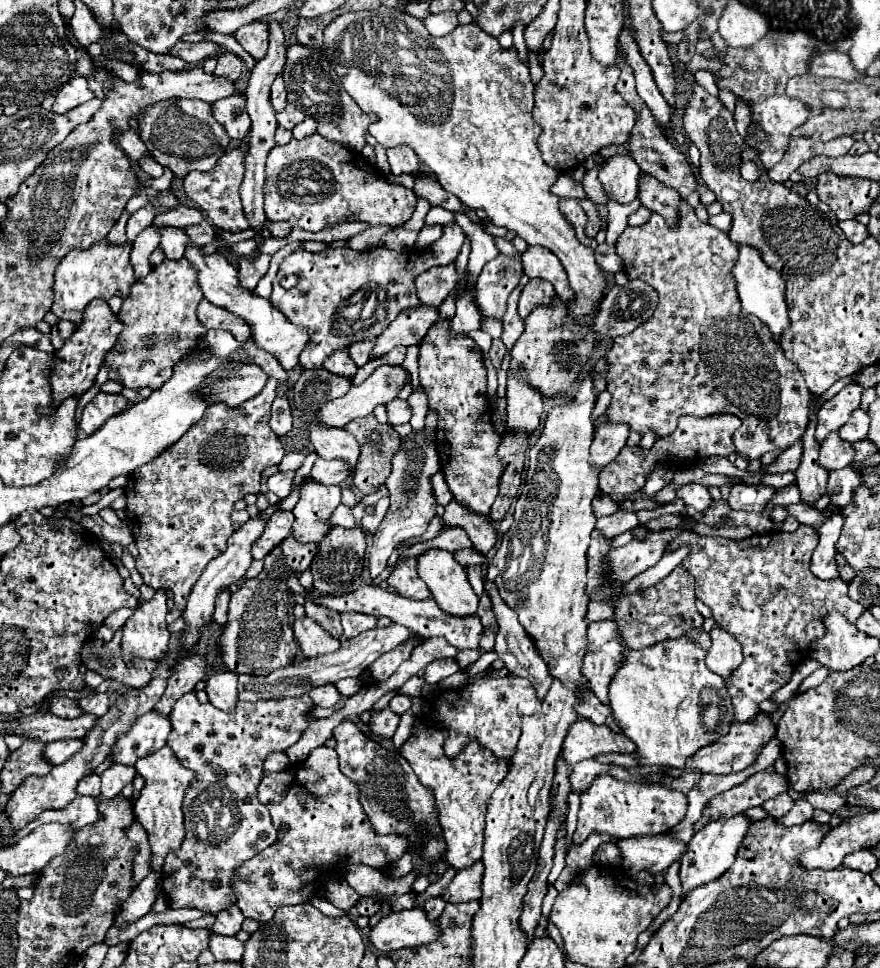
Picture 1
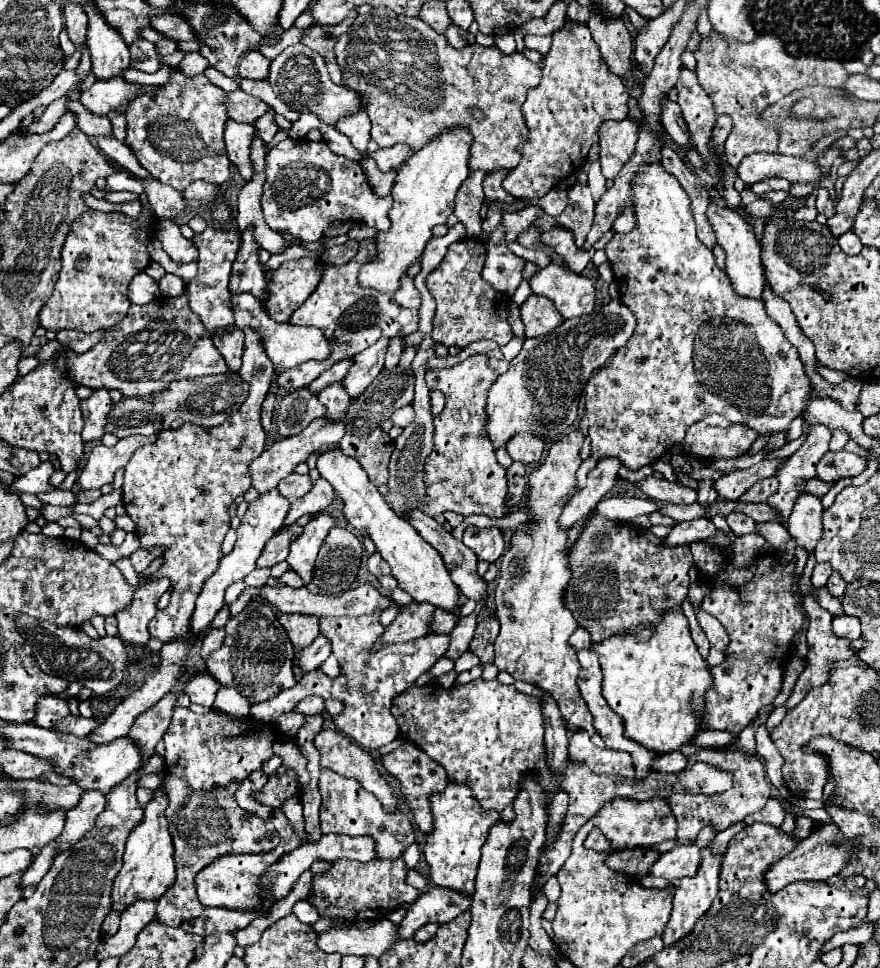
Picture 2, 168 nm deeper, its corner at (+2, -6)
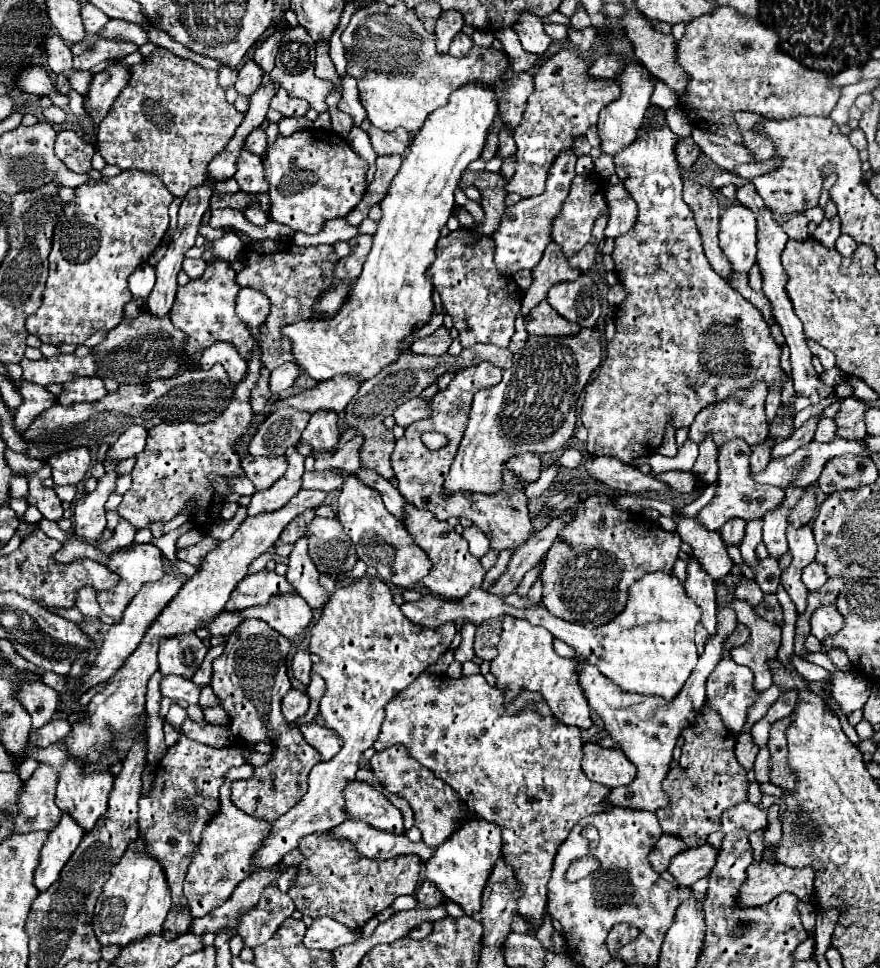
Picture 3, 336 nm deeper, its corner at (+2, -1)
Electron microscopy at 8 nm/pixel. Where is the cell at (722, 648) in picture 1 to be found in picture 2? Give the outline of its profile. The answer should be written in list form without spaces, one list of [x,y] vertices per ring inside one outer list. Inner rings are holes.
[[[701,608],[695,610],[695,616],[699,620],[699,626],[703,628],[703,632],[707,634],[707,638],[711,642],[711,652],[707,656],[707,664],[709,666],[717,666],[717,664],[725,662],[727,646],[729,646],[729,638],[727,638],[725,628],[721,626],[721,622],[717,618],[713,618],[711,614],[703,612]]]

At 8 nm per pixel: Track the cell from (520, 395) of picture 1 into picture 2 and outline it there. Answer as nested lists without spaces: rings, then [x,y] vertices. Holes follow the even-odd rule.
[[[515,434],[507,442],[507,450],[513,460],[519,460],[523,464],[533,464],[539,462],[543,456],[543,440],[533,434]]]

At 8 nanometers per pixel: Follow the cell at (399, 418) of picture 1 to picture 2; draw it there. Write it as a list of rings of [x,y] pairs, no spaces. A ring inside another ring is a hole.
[[[403,406],[403,408],[395,410],[393,416],[391,416],[393,424],[395,424],[395,426],[401,426],[401,428],[407,428],[407,426],[413,422],[413,418],[415,418],[415,412],[413,412],[411,406]]]

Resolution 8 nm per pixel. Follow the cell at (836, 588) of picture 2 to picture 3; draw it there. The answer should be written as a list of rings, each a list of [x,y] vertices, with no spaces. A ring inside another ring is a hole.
[[[841,577],[827,579],[827,583],[825,583],[819,591],[813,591],[813,593],[807,595],[807,611],[813,613],[815,607],[821,607],[821,605],[833,605],[837,593],[841,591],[841,585],[843,585],[843,579],[841,579]]]

